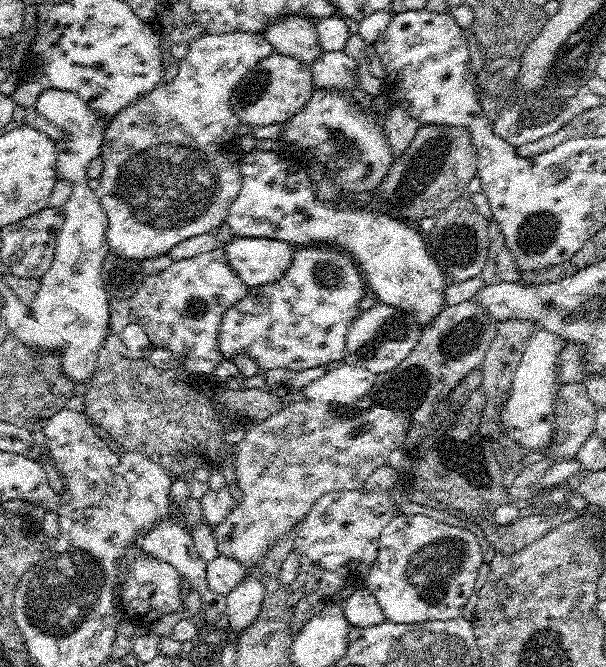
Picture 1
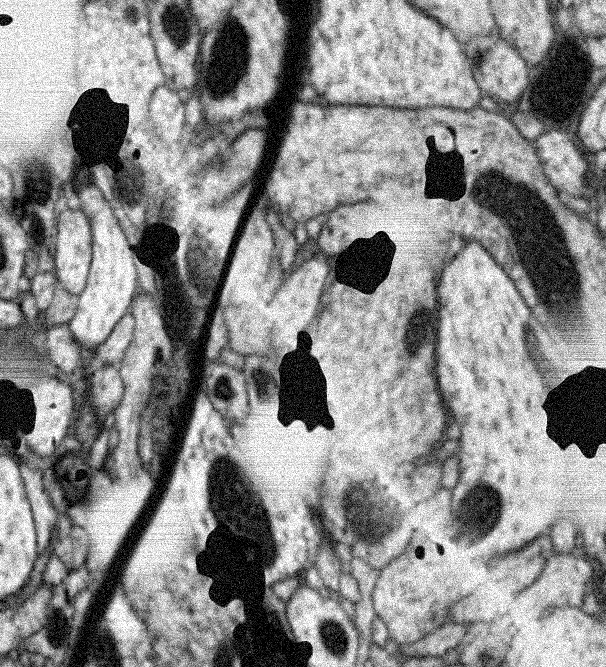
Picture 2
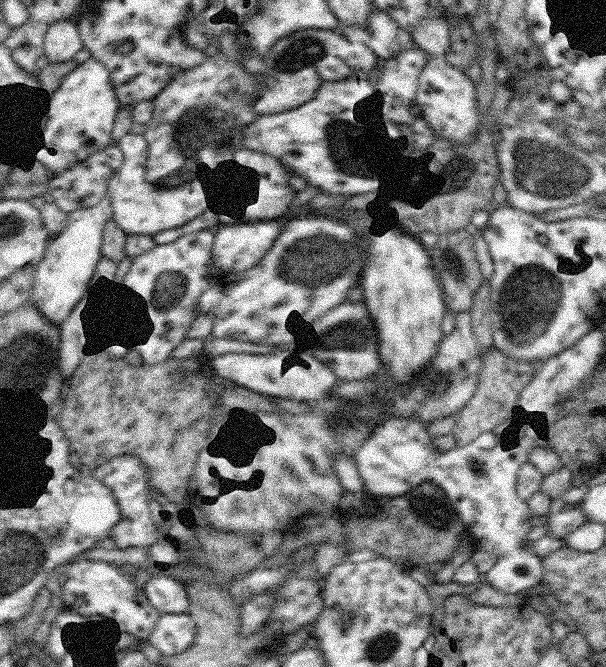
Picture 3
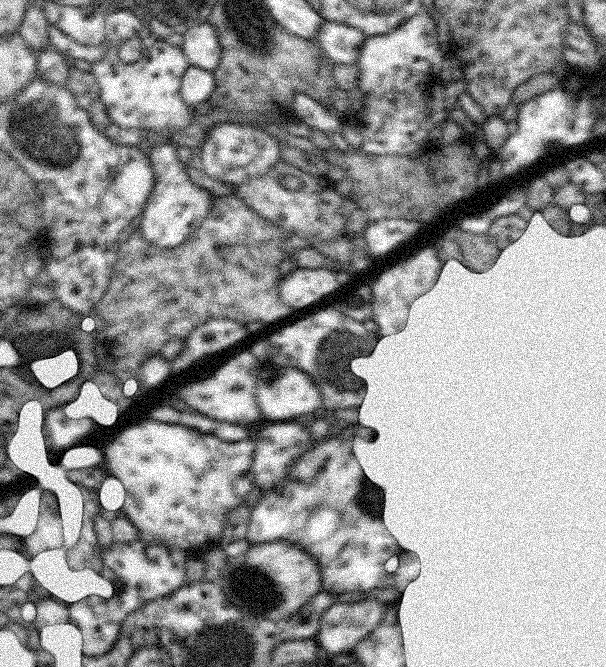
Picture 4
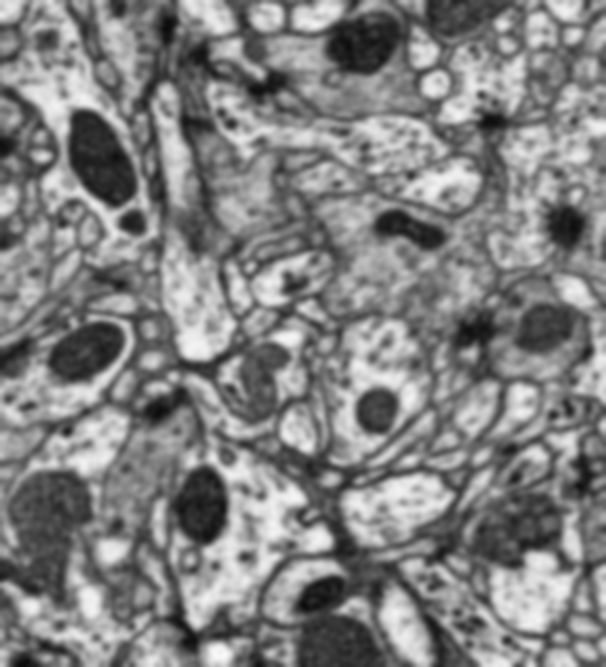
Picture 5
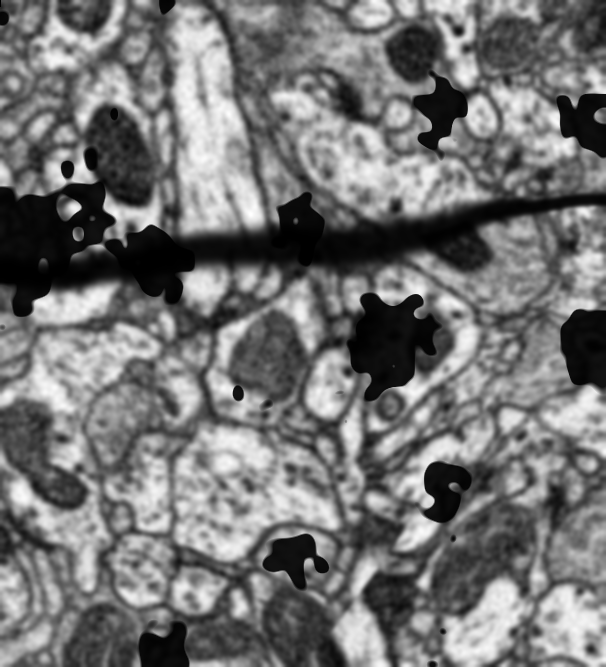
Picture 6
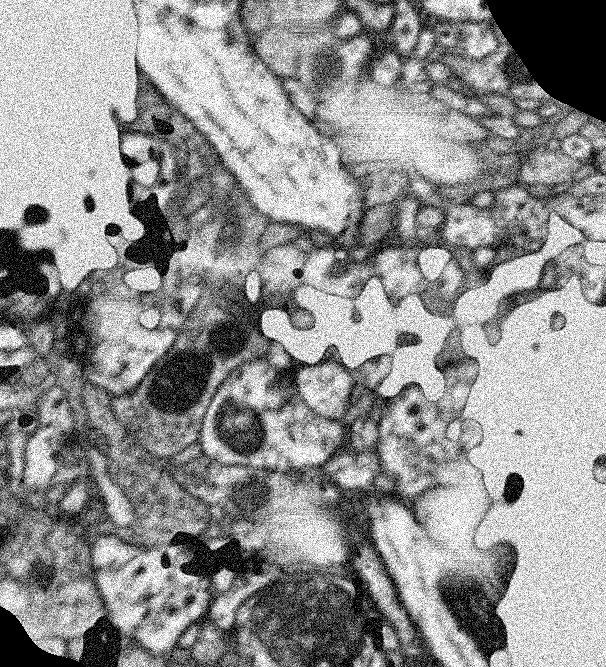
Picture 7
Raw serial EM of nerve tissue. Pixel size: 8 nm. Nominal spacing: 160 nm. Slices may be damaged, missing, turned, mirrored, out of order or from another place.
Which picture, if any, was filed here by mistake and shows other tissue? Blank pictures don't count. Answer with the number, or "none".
2

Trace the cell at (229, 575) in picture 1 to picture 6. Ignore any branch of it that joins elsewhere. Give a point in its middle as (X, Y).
(479, 117)

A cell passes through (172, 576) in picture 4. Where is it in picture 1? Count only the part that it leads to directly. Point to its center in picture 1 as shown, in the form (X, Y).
(94, 46)

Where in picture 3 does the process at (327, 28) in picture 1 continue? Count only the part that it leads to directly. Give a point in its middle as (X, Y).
(359, 56)

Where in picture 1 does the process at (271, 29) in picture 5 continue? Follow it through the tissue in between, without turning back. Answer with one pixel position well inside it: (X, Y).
(361, 608)

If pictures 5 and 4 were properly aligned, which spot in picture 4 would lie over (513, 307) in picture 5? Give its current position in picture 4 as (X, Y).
(73, 334)

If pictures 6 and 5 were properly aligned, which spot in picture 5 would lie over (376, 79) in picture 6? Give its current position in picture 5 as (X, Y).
(318, 76)

